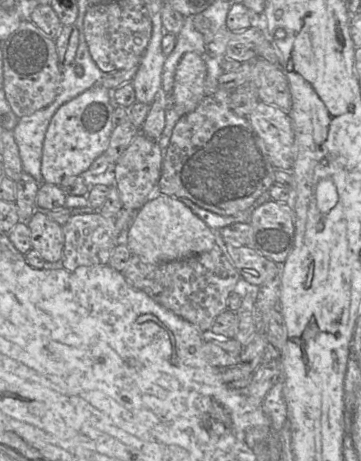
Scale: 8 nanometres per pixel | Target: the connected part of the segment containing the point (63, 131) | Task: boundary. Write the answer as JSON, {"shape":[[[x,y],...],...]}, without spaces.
{"shape":[[[101,85],[91,87],[59,107],[48,125],[43,142],[41,175],[44,183],[59,186],[77,176],[86,176],[93,161],[108,148],[114,129],[115,107],[110,90]]]}

